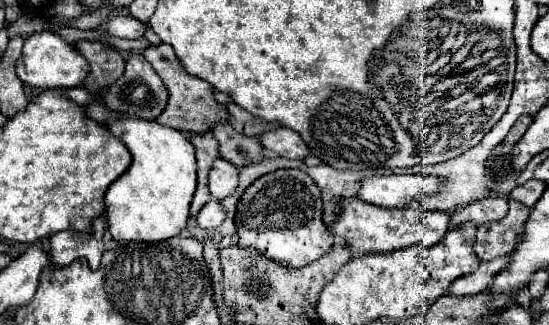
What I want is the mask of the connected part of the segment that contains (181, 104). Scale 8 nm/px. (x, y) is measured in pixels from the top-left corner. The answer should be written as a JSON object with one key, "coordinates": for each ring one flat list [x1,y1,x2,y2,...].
{"coordinates":[[166,43,158,45,158,47,148,47,144,51,144,57,146,61,154,67,154,71,162,77,162,81,166,83,168,91,170,91,170,101,168,101,168,107,158,115,158,123,160,125,166,125,166,127,172,127,172,129,178,129,178,131,184,131,184,133,208,133,212,131,218,123,224,123,228,121,228,109,226,105,218,105,216,99,214,99,214,89,202,81,202,79,194,79,190,77,180,61,176,59,176,55,172,53,174,49]]}

